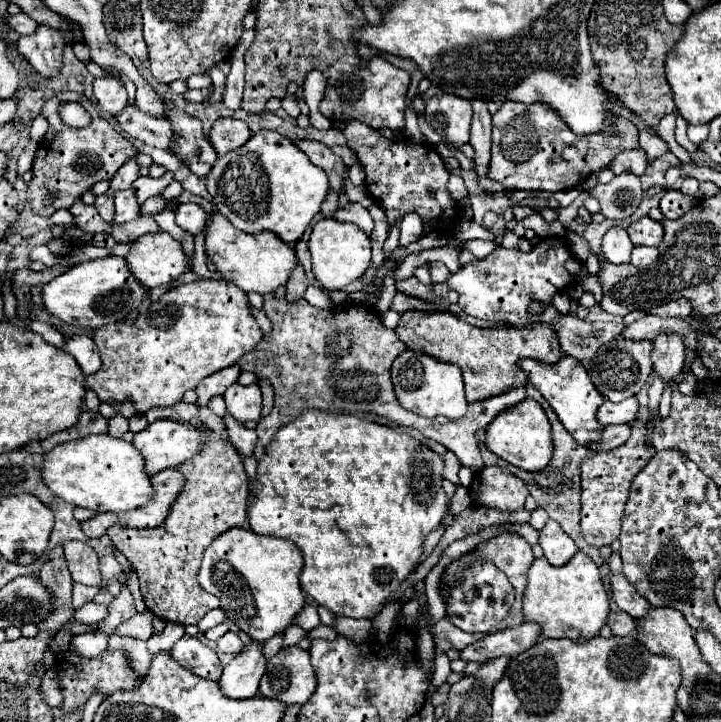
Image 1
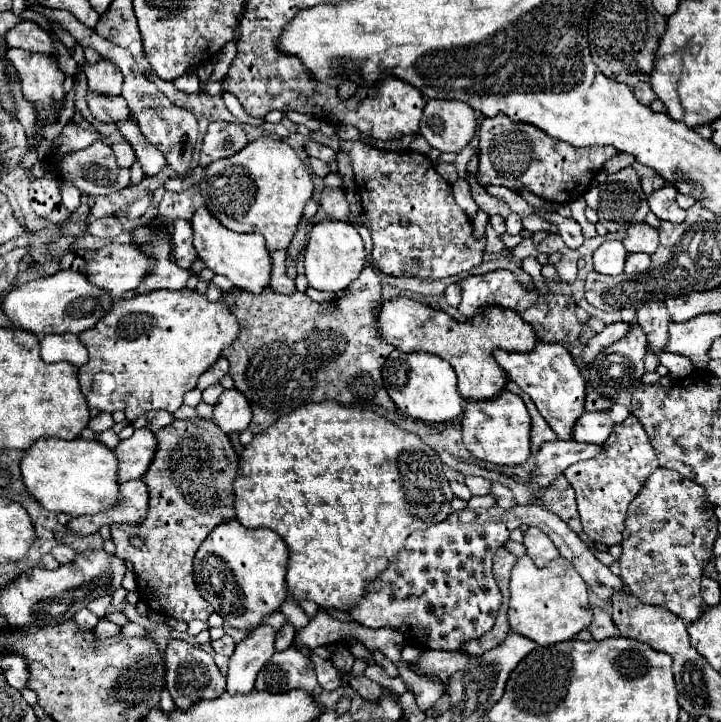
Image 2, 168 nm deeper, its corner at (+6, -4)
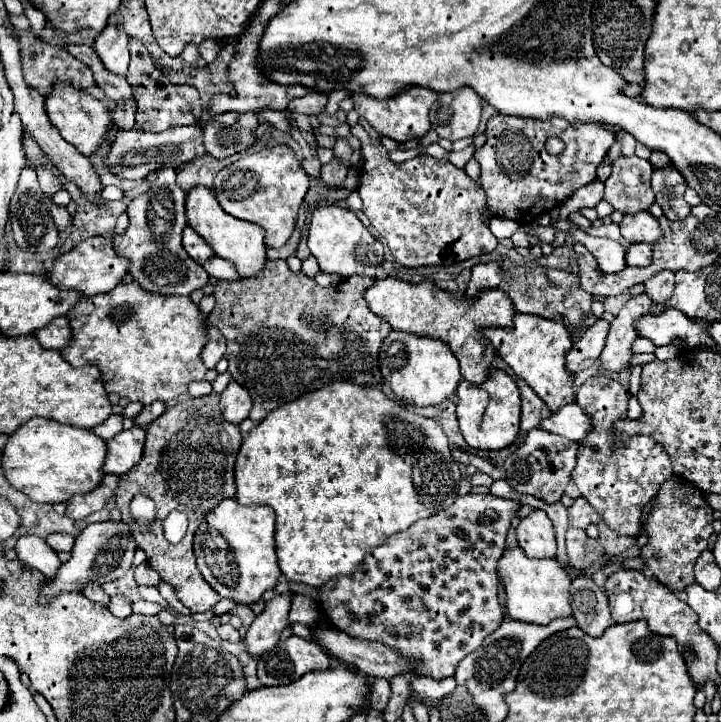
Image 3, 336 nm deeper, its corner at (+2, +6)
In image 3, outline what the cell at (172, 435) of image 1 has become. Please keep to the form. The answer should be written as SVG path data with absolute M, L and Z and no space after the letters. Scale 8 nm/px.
M139 426L131 430L123 430L111 440L107 440L107 456L103 462L103 472L121 476L123 472L131 470L143 456L145 432Z

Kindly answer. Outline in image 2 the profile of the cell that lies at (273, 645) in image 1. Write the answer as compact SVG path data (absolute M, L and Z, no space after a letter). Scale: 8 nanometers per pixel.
M285 624L283 630L277 632L277 638L275 638L275 652L283 652L291 646L293 642L293 634L295 634L295 628L291 624Z

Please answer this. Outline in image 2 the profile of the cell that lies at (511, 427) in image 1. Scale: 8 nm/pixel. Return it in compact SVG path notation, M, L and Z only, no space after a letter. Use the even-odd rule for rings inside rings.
M393 298L383 304L379 316L379 334L403 352L429 352L447 360L459 382L461 398L469 400L463 418L463 442L471 456L505 466L519 466L531 454L531 416L525 402L505 390L507 374L495 362L495 348L507 352L531 352L537 344L533 326L513 310L487 310L483 318L457 322L443 310L435 310L409 298ZM497 396L497 398L495 398ZM491 398L491 400L489 400Z

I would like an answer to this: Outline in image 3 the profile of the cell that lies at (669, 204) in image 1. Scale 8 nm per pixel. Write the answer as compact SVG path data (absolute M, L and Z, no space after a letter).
M667 166L655 170L651 184L655 192L655 202L661 206L663 214L669 220L683 220L691 212L691 206L683 200L687 182L677 172L677 168Z

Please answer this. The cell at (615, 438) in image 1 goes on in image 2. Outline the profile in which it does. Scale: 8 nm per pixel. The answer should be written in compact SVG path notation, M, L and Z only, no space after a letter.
M547 442L541 446L539 454L537 454L537 470L535 476L531 478L531 488L543 488L549 486L551 480L561 474L567 466L581 462L581 460L589 460L595 458L597 454L601 454L603 444L583 444L583 442Z

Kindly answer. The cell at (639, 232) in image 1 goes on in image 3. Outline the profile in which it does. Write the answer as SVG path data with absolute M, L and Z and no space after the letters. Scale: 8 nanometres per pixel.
M637 212L637 214L627 214L621 224L621 236L627 242L655 242L661 236L659 222L651 216L651 212Z

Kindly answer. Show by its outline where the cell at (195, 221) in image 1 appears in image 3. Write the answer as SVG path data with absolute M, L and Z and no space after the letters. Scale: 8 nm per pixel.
M187 226L185 232L183 232L183 246L185 246L187 254L189 254L197 264L201 264L201 266L203 266L209 258L215 256L213 248L211 248L195 230L191 230L191 226Z

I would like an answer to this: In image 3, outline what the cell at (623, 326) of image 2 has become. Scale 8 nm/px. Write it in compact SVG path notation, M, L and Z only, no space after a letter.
M597 320L591 328L585 330L585 334L579 340L573 342L571 350L565 356L565 360L567 360L567 372L571 376L575 376L581 370L589 368L601 356L607 332L609 332L609 322Z

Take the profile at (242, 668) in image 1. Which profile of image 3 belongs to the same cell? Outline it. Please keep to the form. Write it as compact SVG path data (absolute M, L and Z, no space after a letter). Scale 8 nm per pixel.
M293 592L275 596L273 600L265 602L265 610L259 616L255 616L245 638L247 650L253 656L261 656L279 642L281 632L289 626L289 608L293 596Z

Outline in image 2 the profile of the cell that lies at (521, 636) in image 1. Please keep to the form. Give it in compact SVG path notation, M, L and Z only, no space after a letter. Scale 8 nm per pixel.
M425 650L423 656L419 660L415 660L415 664L429 674L439 676L441 680L447 680L455 670L463 670L467 666L467 662L471 662L471 654L467 652L435 652L435 650Z

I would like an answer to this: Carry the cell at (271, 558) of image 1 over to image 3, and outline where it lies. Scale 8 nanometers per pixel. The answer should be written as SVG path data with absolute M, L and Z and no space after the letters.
M227 498L217 504L199 524L193 538L197 568L209 586L221 596L235 602L253 604L265 590L271 590L279 576L275 556L275 512L271 506L241 506Z

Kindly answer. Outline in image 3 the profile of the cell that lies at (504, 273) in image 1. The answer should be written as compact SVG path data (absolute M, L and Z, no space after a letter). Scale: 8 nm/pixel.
M487 262L487 264L477 264L471 270L471 280L467 286L467 296L475 296L479 290L487 288L497 288L501 280L501 268L497 262Z

